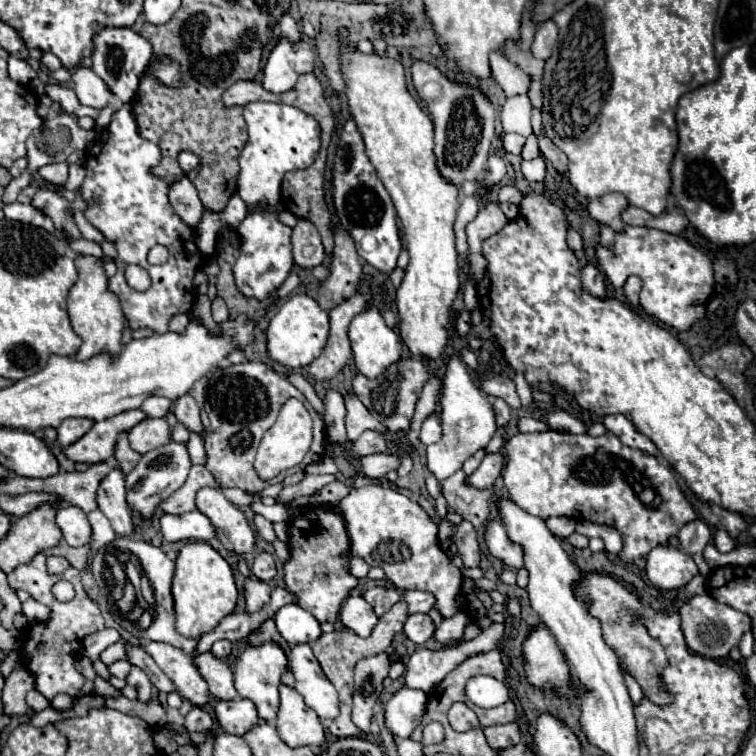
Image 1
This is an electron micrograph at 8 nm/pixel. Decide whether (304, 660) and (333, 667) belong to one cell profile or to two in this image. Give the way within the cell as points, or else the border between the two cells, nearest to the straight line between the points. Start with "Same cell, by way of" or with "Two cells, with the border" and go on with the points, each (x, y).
Two cells, with the border (310, 643), (315, 658), (319, 661), (329, 682), (337, 690), (338, 699), (340, 700), (339, 716), (325, 724)

